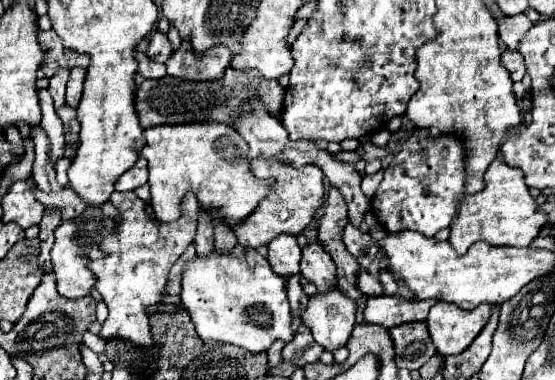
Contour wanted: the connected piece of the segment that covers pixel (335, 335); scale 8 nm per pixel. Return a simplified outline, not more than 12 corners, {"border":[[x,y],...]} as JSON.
{"border":[[314,294],[302,322],[328,352],[346,346],[356,302]]}

